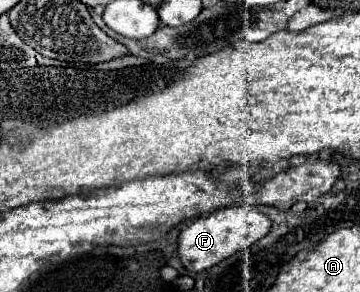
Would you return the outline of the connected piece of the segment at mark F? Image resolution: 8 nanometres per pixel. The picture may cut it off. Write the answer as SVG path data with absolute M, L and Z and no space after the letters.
M225 207L209 215L201 215L191 225L187 225L179 235L179 259L187 271L205 271L233 253L257 243L271 229L271 221L255 207Z

